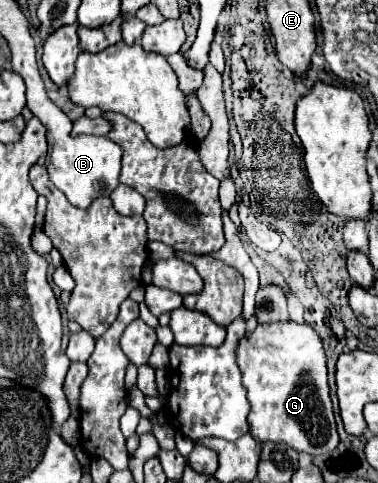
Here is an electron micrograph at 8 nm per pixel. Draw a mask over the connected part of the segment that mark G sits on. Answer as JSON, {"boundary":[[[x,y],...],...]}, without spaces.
{"boundary":[[[260,323],[238,341],[236,363],[242,371],[242,383],[248,389],[248,401],[252,405],[248,415],[250,433],[260,443],[282,441],[310,455],[332,453],[336,449],[340,439],[332,415],[326,353],[322,339],[310,323]]]}

